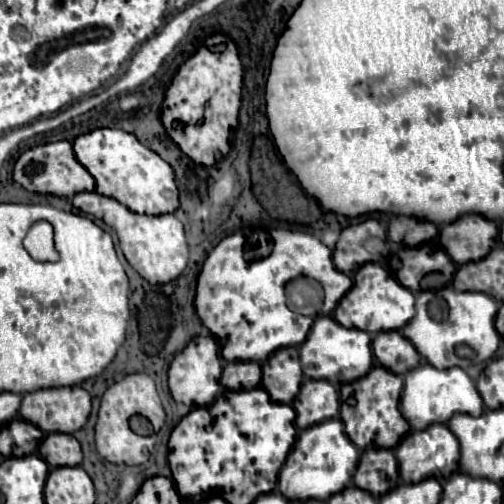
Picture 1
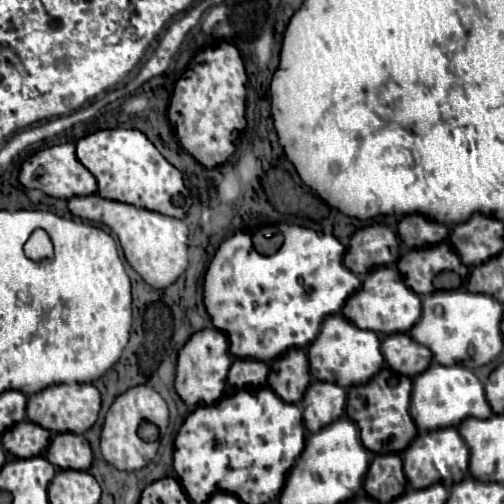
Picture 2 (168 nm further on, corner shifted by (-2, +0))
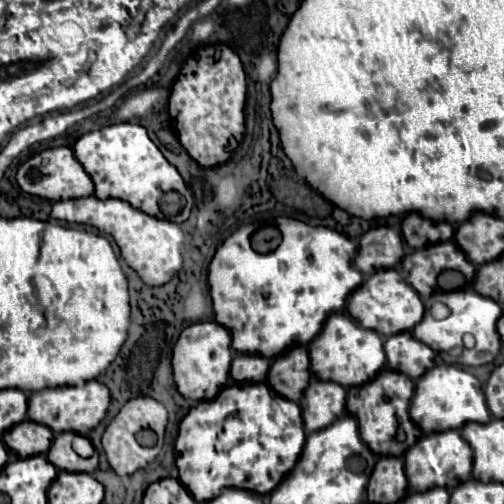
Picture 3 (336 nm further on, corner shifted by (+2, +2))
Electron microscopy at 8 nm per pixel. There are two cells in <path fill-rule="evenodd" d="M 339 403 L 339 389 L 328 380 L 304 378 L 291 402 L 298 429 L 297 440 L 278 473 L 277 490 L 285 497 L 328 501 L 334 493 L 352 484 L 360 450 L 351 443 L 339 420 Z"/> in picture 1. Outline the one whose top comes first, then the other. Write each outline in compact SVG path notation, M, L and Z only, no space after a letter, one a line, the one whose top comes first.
M304 378L291 402L295 412L295 427L301 431L323 420L339 417L339 403L339 389L328 380Z
M339 417L323 420L314 427L298 431L294 447L279 470L277 490L287 498L300 501L328 501L334 493L352 484L359 455L360 450L351 443Z

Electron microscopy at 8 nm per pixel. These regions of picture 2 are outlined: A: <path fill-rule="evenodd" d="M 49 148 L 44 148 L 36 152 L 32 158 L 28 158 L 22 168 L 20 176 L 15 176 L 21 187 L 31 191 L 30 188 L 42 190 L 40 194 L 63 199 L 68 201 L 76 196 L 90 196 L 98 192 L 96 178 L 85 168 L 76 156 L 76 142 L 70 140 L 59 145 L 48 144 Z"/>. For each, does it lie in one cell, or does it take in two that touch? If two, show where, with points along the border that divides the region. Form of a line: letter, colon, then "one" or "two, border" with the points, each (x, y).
A: one

